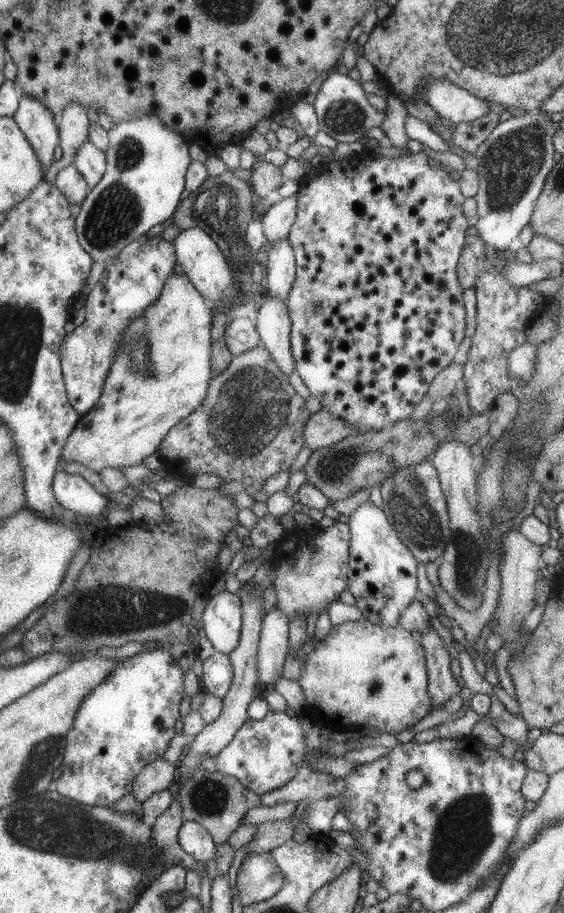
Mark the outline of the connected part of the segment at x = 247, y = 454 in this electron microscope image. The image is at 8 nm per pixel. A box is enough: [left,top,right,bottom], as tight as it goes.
[156,345,310,483]

